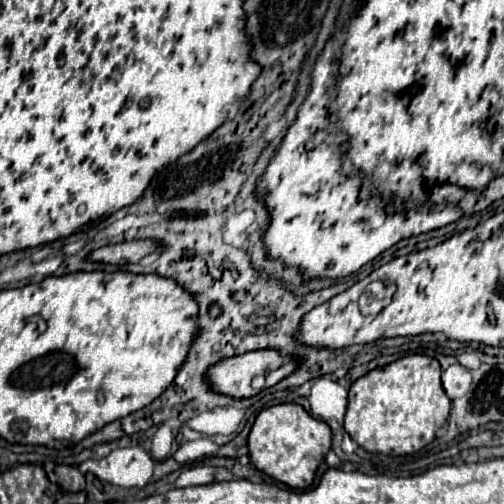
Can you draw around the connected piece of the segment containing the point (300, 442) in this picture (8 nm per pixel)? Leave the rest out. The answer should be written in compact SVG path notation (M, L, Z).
M280 403L258 413L248 435L248 451L250 461L258 471L274 481L290 485L292 489L306 489L312 485L314 473L324 461L324 455L330 451L330 441L332 433L324 421L310 417L296 403Z

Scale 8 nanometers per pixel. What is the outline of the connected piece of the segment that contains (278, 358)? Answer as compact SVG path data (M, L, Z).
M250 351L246 355L222 359L214 367L210 367L208 381L210 381L212 389L218 391L218 393L232 395L232 397L252 397L252 395L258 393L258 389L252 387L254 377L262 375L264 377L264 387L272 387L280 379L292 375L296 369L298 369L298 359L294 359L294 355L282 355L280 351Z

